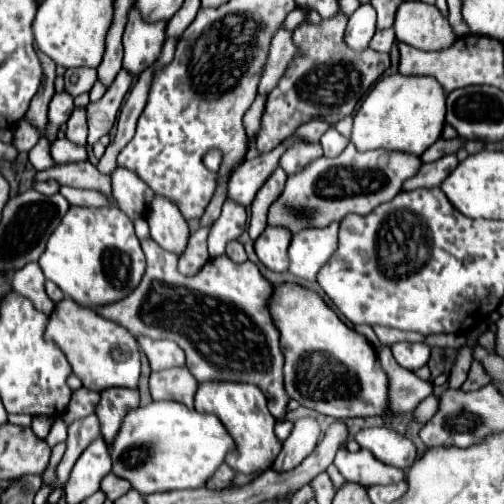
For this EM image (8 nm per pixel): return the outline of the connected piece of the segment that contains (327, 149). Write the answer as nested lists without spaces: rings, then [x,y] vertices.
[[[330,127],[330,129],[322,135],[320,145],[322,145],[326,157],[336,157],[336,155],[340,155],[340,153],[344,151],[344,147],[348,145],[348,139],[342,137],[334,127]]]

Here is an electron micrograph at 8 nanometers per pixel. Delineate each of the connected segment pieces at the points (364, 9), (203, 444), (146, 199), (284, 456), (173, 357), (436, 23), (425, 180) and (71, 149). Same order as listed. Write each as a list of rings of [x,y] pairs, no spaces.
[[[364,3],[348,19],[346,43],[352,49],[362,51],[362,49],[368,47],[374,31],[376,31],[376,11],[370,3]]]
[[[152,401],[144,407],[128,409],[110,445],[112,473],[128,479],[142,495],[202,487],[232,449],[232,437],[218,417],[200,415],[178,401]]]
[[[114,169],[112,171],[112,197],[116,205],[134,221],[144,217],[144,211],[154,199],[152,189],[128,169]]]
[[[304,417],[294,421],[294,429],[290,433],[290,437],[284,441],[284,447],[280,451],[280,455],[276,457],[276,471],[292,471],[292,467],[300,465],[316,447],[320,437],[320,425],[316,423],[316,419]]]
[[[140,337],[138,345],[146,353],[152,371],[164,371],[164,369],[186,365],[184,351],[172,341],[152,341],[152,339]]]
[[[404,1],[398,7],[394,31],[396,39],[424,51],[442,51],[458,39],[438,7],[422,1]]]
[[[444,155],[442,159],[434,161],[434,163],[424,163],[420,167],[420,171],[404,181],[404,191],[412,191],[412,189],[420,189],[420,187],[438,187],[458,165],[456,155]]]
[[[60,137],[52,143],[52,159],[56,163],[78,163],[78,161],[88,161],[88,153],[86,147],[80,147],[70,139]]]

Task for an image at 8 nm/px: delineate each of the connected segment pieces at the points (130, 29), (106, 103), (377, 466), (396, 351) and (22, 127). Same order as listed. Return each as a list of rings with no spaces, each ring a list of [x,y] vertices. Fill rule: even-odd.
[[[136,7],[128,11],[124,31],[124,69],[132,75],[140,75],[158,59],[164,45],[164,27],[166,23],[144,23],[144,19],[136,15]]]
[[[122,69],[104,93],[104,97],[98,103],[88,105],[88,145],[94,145],[102,135],[110,133],[124,95],[132,87],[132,81],[132,75]]]
[[[340,447],[334,459],[334,465],[340,469],[346,481],[354,481],[364,487],[390,485],[404,479],[402,469],[376,461],[376,457],[368,449],[350,453],[346,447]]]
[[[394,343],[390,345],[390,349],[396,363],[410,371],[428,363],[428,357],[430,357],[430,347],[426,343]]]
[[[22,119],[14,131],[14,145],[18,147],[18,151],[30,151],[38,139],[40,139],[40,131],[36,131],[32,123],[26,123],[26,119]]]

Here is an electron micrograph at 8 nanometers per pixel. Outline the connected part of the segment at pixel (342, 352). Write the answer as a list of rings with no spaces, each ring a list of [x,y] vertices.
[[[296,283],[274,285],[268,307],[280,331],[284,387],[292,399],[334,419],[386,413],[388,377],[378,363],[376,349],[364,335],[346,327],[318,293]]]

